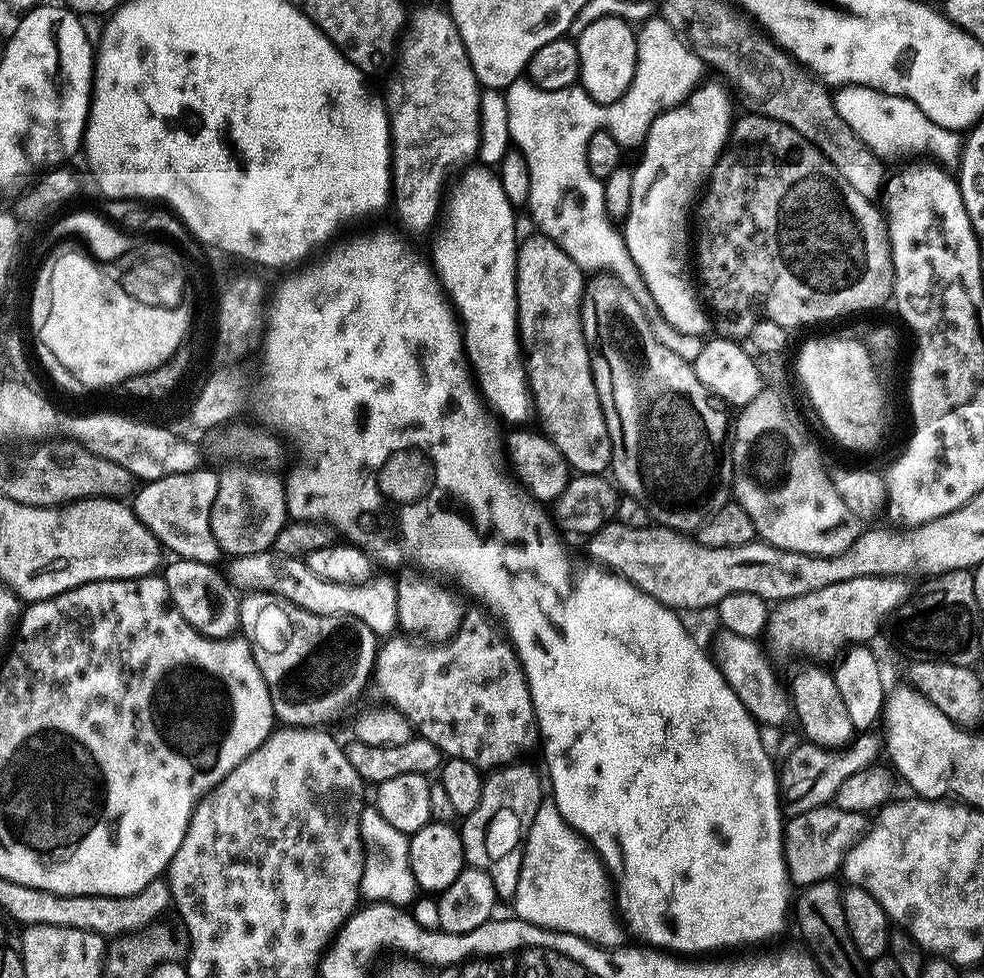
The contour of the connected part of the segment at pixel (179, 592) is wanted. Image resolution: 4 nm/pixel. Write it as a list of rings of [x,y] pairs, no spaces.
[[[172,558],[163,567],[162,575],[172,605],[178,614],[182,614],[182,618],[186,618],[189,626],[211,640],[226,640],[240,624],[240,600],[236,597],[237,589],[230,583],[229,577],[225,573],[223,576],[218,569],[216,564]]]

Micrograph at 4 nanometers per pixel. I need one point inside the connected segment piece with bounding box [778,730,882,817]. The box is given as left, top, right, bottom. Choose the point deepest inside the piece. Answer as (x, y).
(810, 776)

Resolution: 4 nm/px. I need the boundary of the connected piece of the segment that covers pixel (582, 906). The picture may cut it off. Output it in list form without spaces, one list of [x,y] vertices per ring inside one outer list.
[[[541,802],[535,810],[524,838],[522,870],[514,897],[515,915],[525,924],[535,924],[549,932],[565,932],[597,948],[615,950],[621,947],[626,932],[612,914],[614,900],[610,888],[608,892],[608,876],[599,858],[592,853],[595,851],[564,821],[555,803]]]

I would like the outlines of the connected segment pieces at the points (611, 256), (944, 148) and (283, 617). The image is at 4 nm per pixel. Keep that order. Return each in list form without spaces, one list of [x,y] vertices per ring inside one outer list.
[[[526,78],[515,80],[505,96],[508,97],[505,100],[503,97],[502,104],[508,107],[506,119],[511,143],[524,155],[530,170],[530,198],[526,208],[532,211],[532,220],[540,227],[537,229],[562,246],[585,273],[611,273],[608,271],[615,264],[628,260],[628,247],[607,214],[603,183],[590,174],[586,146],[588,139],[603,128],[614,139],[634,136],[632,130],[626,130],[632,120],[630,102],[624,102],[624,108],[599,104],[580,86],[542,90]]]
[[[844,86],[835,93],[836,116],[863,142],[865,148],[877,157],[892,156],[896,148],[926,148],[933,152],[941,165],[955,165],[960,155],[962,140],[955,131],[938,126],[912,100],[892,96],[874,88]]]
[[[264,598],[261,600],[264,601],[257,606],[256,613],[252,616],[252,636],[250,635],[250,643],[254,662],[258,666],[258,670],[262,674],[262,678],[268,687],[273,717],[284,726],[323,725],[320,724],[323,720],[330,719],[335,712],[340,711],[346,704],[350,703],[351,700],[363,690],[367,682],[369,684],[373,679],[376,666],[376,653],[378,651],[378,637],[376,633],[370,630],[370,626],[366,626],[366,622],[362,622],[353,616],[319,616],[318,614],[310,614],[306,610],[302,610],[298,605],[291,604],[289,600],[281,598]]]

